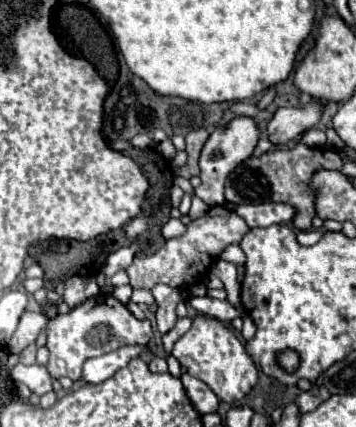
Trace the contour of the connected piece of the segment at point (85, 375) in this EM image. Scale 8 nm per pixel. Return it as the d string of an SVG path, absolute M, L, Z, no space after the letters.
M124 345L124 347L118 347L116 351L112 353L106 353L106 355L100 355L96 359L88 359L84 363L84 371L82 371L82 379L86 383L102 383L106 381L108 377L112 377L118 369L126 367L130 359L134 357L140 357L140 353L146 349L146 345Z

